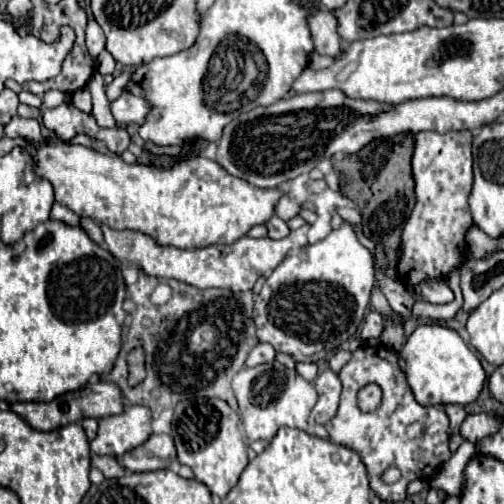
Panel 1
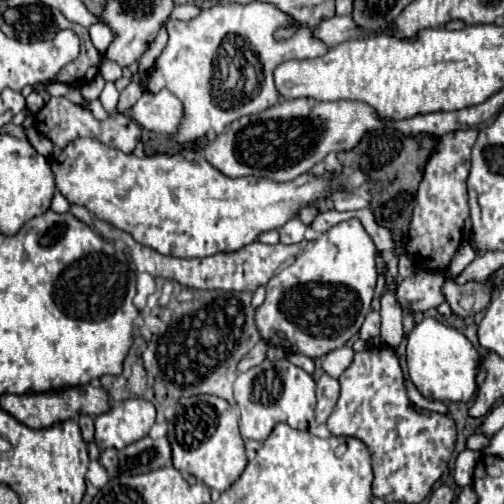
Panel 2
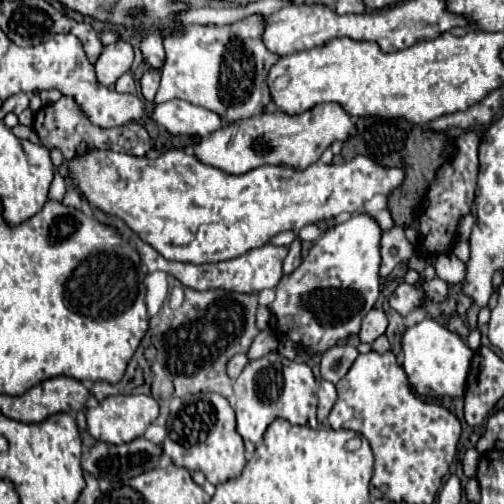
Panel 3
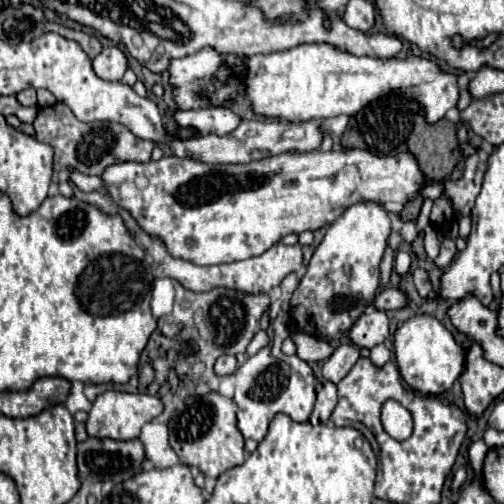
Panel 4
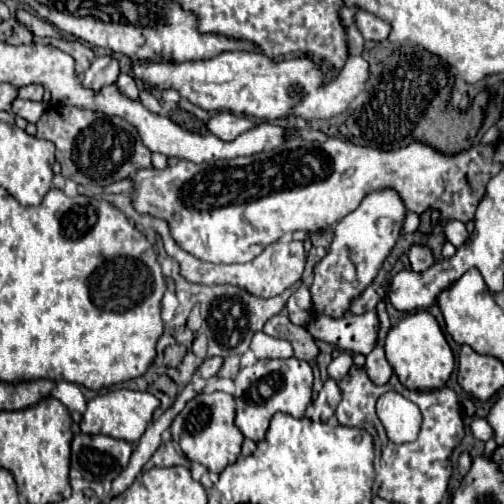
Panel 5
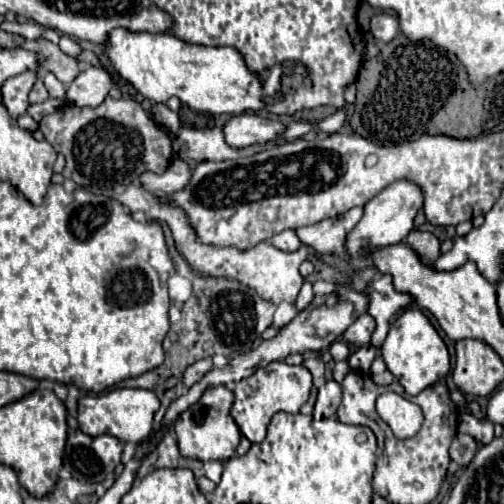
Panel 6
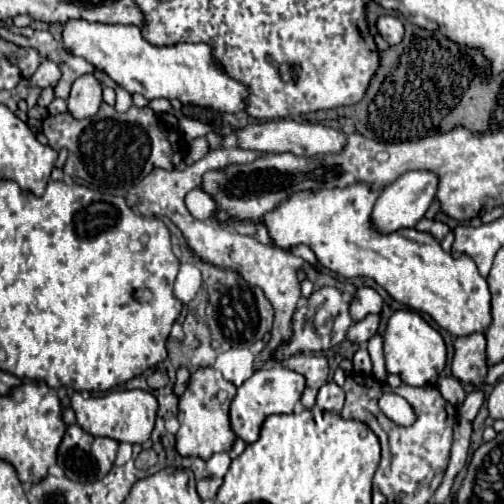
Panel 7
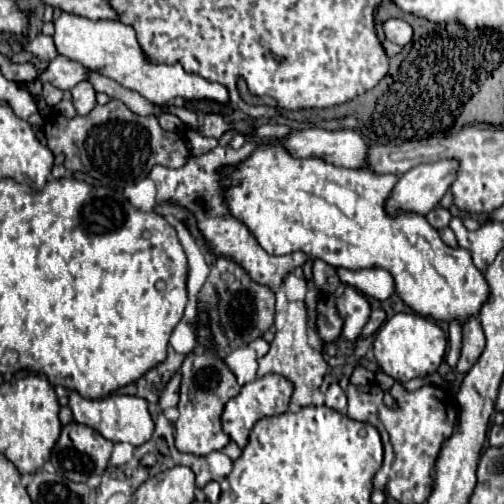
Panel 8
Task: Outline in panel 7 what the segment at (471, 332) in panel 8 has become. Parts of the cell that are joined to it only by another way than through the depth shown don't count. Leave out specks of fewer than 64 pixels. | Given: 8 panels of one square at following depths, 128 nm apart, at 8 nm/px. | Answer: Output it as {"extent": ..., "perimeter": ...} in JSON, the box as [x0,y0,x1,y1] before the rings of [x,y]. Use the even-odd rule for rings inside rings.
{"extent":[452,332,488,386],"perimeter":[[[482,332],[454,340],[452,374],[456,380],[472,386],[484,384],[488,364],[486,364],[486,338]]]}

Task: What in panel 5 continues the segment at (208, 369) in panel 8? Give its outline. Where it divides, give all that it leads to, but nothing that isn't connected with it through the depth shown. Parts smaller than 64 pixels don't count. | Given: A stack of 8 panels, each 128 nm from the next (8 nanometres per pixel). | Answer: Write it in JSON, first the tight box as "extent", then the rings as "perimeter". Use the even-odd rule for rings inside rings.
{"extent":[170,392,242,472],"perimeter":[[[212,392],[212,394],[198,394],[194,396],[180,414],[170,424],[172,440],[178,444],[182,442],[182,452],[190,462],[200,462],[210,472],[222,472],[226,466],[234,464],[240,456],[242,446],[242,432],[234,424],[236,406],[234,396],[226,392]]]}

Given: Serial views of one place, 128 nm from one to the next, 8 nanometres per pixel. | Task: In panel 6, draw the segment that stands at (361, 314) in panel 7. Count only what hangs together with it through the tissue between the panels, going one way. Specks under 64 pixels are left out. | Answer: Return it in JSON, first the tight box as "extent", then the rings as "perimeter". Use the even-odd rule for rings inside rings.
{"extent":[366,274,414,348],"perimeter":[[[388,274],[374,278],[368,284],[366,294],[370,296],[368,314],[372,314],[376,320],[376,333],[372,334],[370,343],[380,348],[388,334],[388,320],[396,312],[410,306],[414,300],[406,292],[396,292],[396,288],[392,284],[392,276],[388,276]]]}

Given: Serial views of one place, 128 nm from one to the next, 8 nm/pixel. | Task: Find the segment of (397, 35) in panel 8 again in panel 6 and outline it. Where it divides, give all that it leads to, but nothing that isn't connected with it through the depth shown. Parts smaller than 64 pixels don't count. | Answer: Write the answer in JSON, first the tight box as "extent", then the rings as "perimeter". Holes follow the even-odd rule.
{"extent":[370,14,398,42],"perimeter":[[[374,14],[370,18],[370,32],[380,42],[390,42],[398,34],[398,20],[388,14]]]}

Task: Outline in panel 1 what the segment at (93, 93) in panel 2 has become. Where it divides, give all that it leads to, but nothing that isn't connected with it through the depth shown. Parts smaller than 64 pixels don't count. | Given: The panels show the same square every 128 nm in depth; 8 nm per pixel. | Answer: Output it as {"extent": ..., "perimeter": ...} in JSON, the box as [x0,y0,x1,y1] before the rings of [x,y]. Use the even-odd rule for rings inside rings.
{"extent":[70,88,92,112],"perimeter":[[[88,88],[80,89],[80,92],[74,92],[72,96],[70,96],[70,102],[78,108],[78,110],[82,110],[82,112],[90,112],[92,110],[92,97],[91,94],[88,94]]]}

